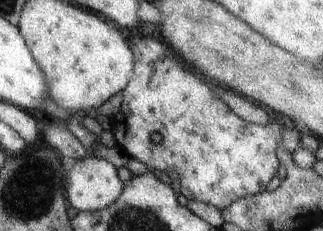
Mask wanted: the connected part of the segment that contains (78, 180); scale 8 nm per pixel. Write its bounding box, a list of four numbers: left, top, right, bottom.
[64,154,122,211]

